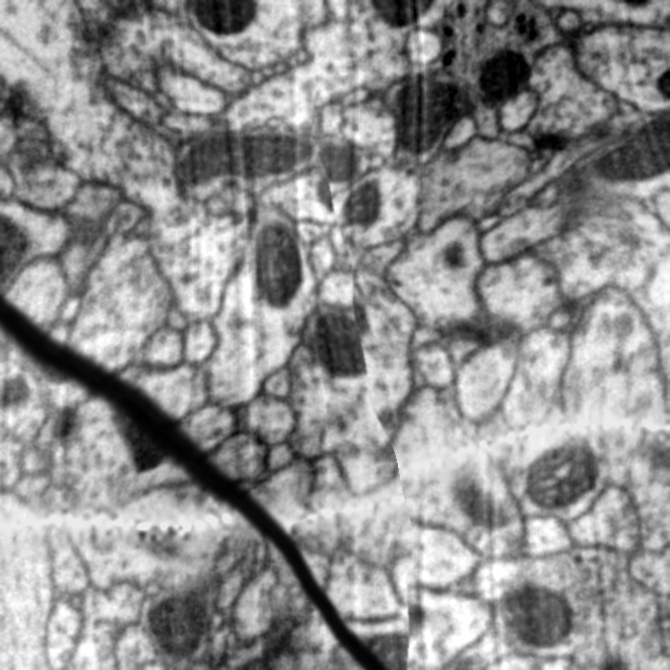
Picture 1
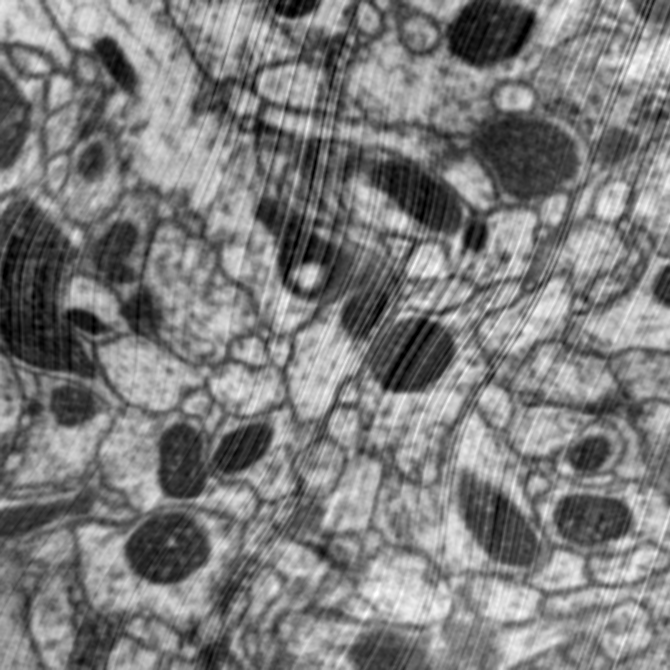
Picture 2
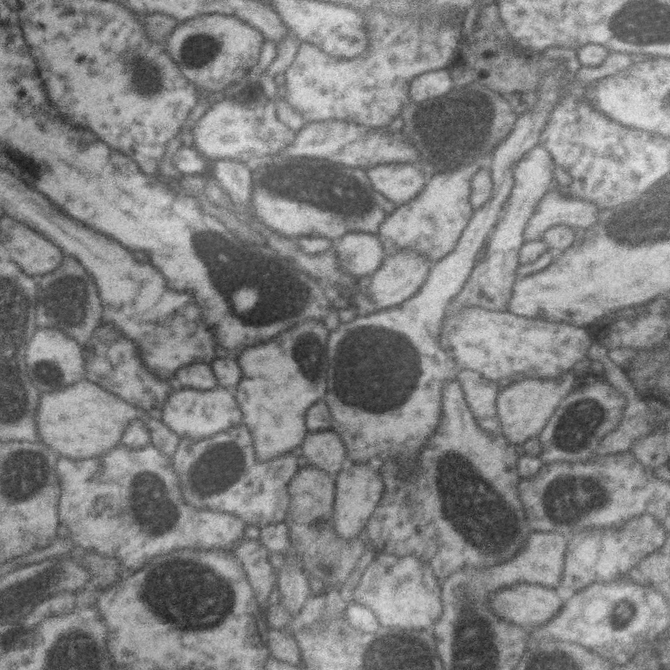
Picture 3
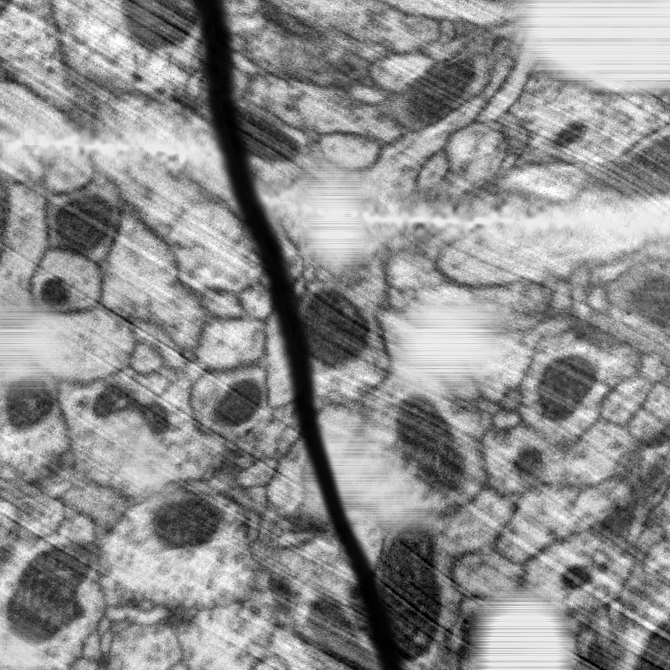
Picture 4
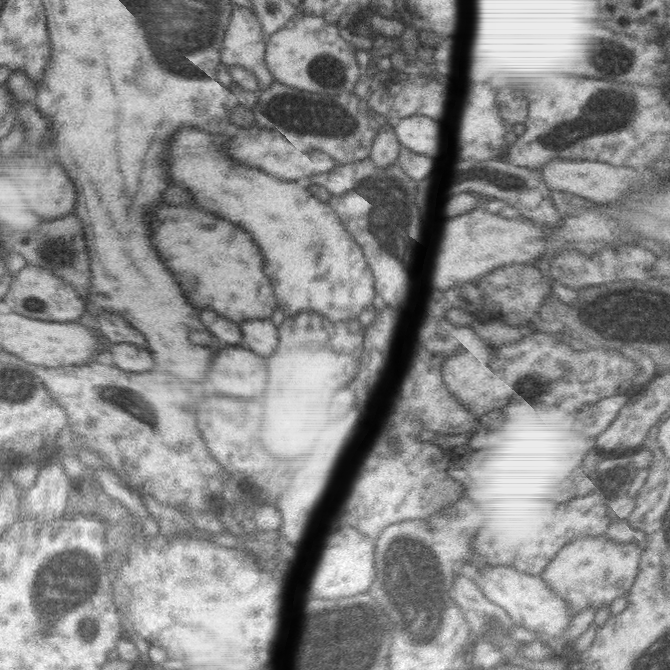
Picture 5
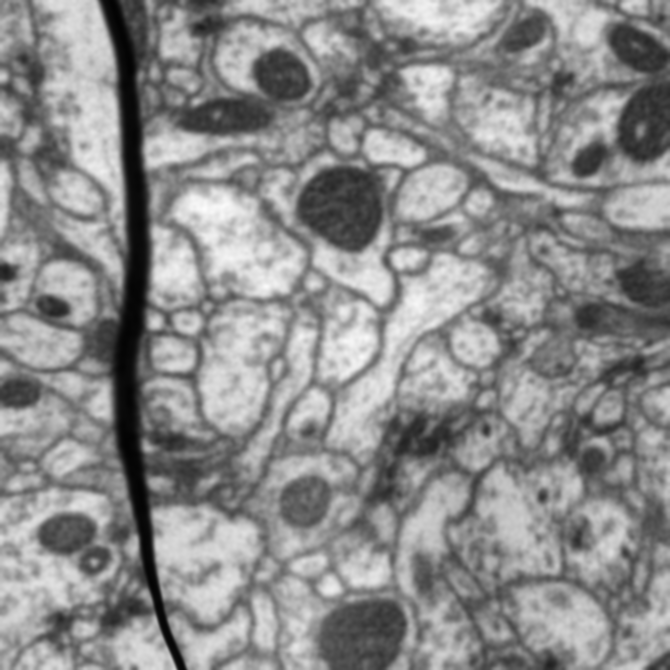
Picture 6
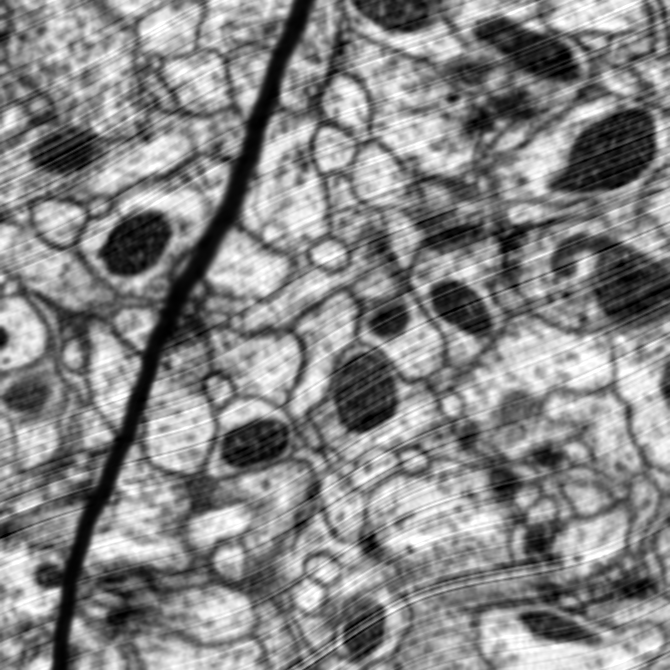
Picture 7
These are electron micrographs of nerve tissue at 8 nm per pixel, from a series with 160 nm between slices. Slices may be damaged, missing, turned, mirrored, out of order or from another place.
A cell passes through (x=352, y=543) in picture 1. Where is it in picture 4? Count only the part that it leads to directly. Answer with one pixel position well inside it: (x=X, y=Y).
(x=418, y=451)

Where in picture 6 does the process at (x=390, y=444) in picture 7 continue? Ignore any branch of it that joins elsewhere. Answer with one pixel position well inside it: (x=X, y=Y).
(x=429, y=380)

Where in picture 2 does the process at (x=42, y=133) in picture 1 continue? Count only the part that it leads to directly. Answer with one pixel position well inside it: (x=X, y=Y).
(x=60, y=128)

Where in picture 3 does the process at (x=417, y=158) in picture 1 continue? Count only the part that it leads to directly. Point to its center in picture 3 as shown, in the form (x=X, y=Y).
(x=450, y=131)

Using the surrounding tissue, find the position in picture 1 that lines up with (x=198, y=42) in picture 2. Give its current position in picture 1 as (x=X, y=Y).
(x=113, y=57)

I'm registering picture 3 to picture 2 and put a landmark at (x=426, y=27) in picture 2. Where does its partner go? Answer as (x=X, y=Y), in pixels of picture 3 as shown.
(x=346, y=31)

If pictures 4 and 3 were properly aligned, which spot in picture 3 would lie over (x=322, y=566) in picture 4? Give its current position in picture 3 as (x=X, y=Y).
(x=337, y=632)

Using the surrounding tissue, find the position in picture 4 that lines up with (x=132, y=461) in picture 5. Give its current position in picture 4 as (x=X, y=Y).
(x=134, y=455)

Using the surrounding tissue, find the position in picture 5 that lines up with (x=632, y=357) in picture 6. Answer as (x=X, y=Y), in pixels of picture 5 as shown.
(x=651, y=372)

